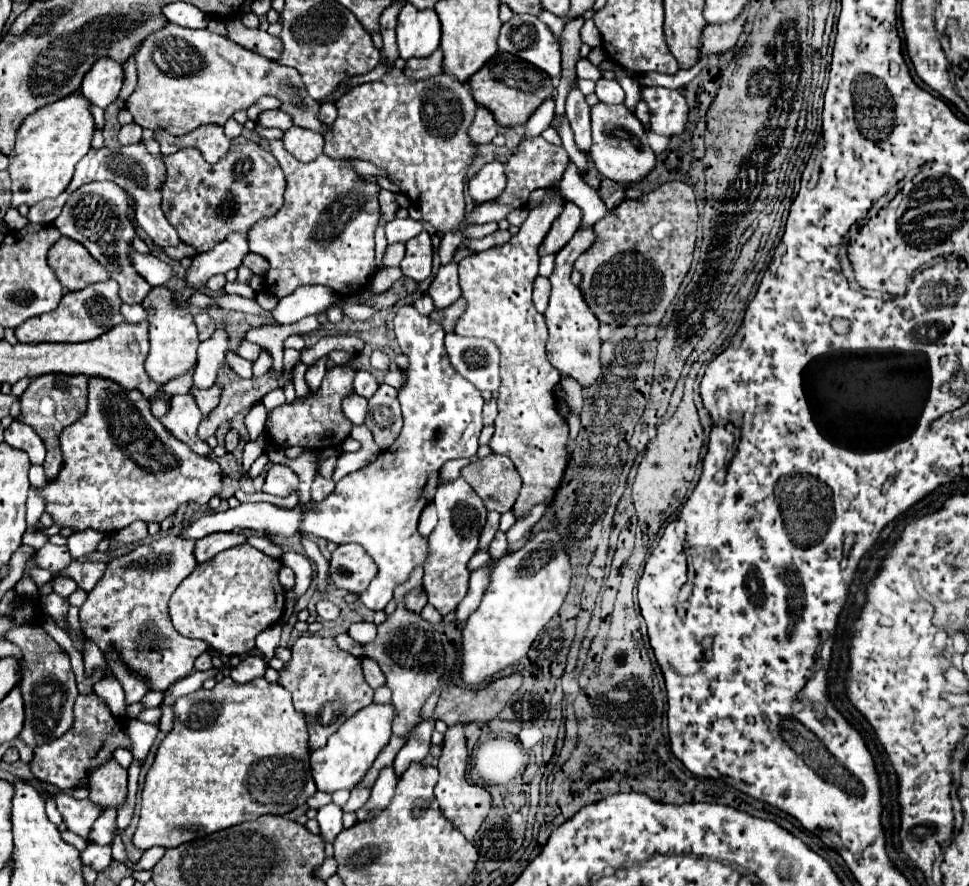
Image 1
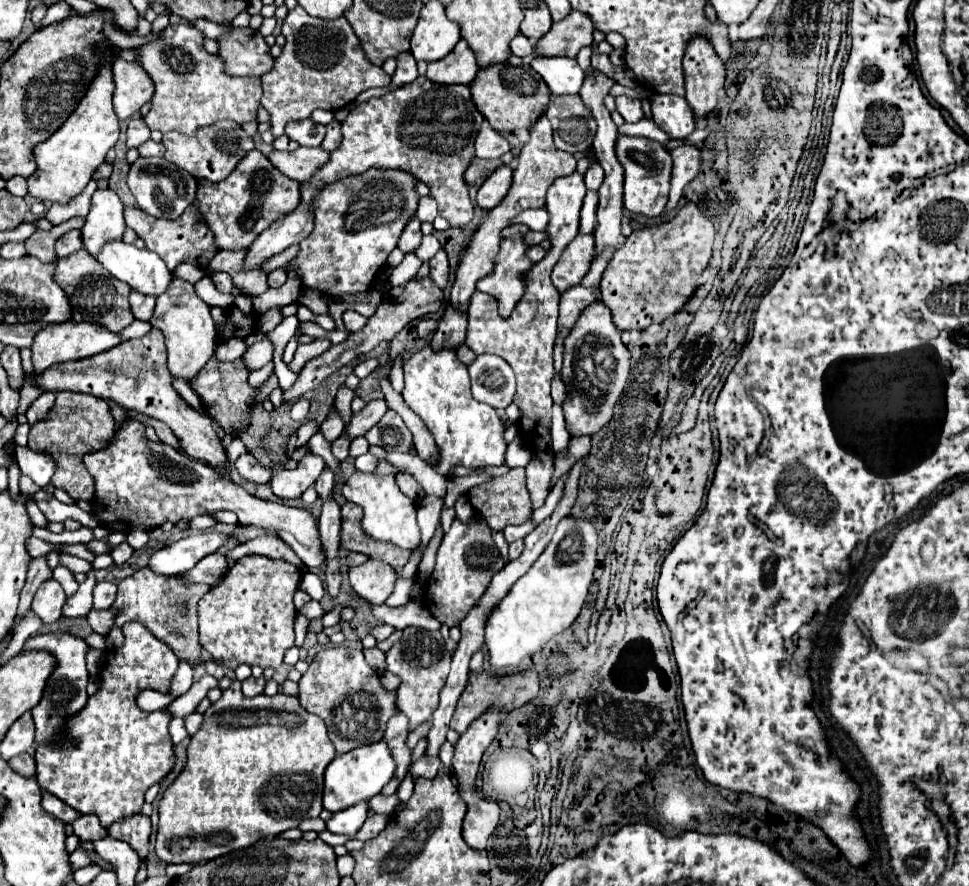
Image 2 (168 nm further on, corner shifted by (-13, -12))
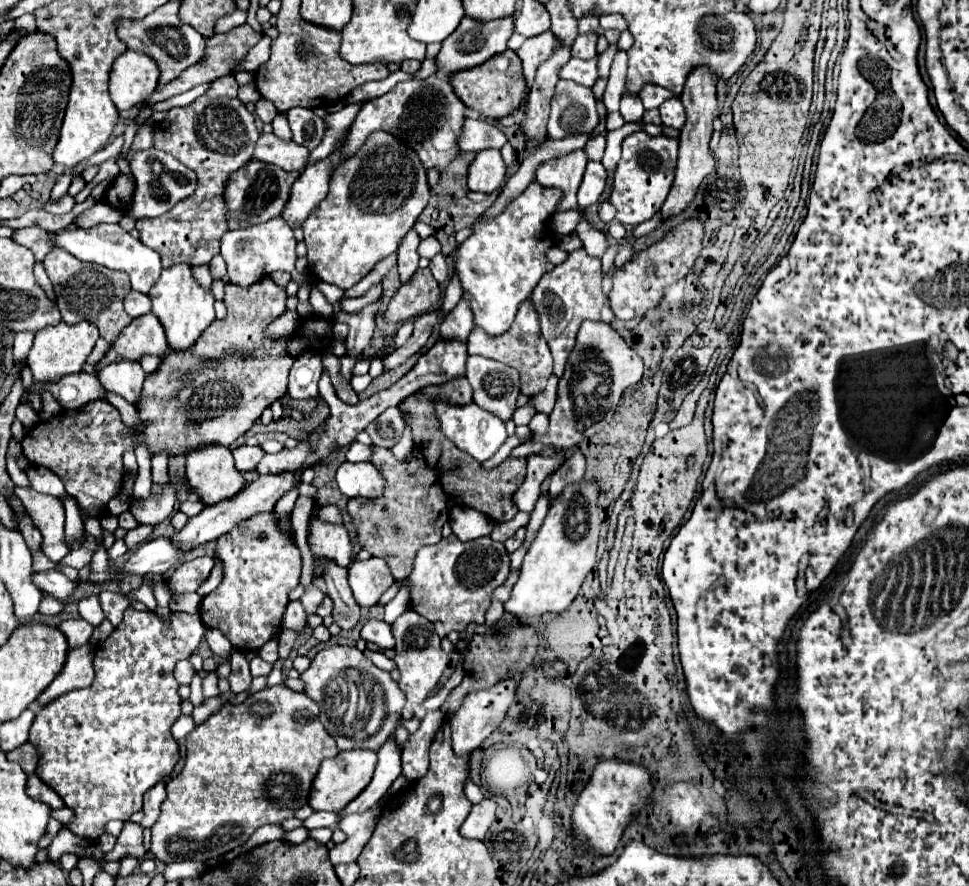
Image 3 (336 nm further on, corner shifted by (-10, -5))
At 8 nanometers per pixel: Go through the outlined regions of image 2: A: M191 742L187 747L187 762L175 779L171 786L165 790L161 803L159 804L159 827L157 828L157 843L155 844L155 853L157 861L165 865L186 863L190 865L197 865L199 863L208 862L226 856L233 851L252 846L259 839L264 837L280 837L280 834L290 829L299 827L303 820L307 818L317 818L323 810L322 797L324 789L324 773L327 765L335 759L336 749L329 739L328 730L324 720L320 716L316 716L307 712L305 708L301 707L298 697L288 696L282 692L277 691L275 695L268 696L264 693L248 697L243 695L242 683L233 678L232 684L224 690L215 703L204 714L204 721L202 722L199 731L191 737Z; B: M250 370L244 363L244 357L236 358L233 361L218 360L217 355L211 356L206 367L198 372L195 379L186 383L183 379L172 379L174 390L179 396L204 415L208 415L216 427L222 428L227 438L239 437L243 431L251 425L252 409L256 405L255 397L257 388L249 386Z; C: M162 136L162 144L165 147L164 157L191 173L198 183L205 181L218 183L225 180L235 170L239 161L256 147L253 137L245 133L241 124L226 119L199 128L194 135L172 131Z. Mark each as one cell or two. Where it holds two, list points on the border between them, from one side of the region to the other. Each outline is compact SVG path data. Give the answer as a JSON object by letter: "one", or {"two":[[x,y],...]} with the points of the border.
{"A":"one","B":{"two":[[190,383],[190,387],[198,397],[206,414]]},"C":"one"}

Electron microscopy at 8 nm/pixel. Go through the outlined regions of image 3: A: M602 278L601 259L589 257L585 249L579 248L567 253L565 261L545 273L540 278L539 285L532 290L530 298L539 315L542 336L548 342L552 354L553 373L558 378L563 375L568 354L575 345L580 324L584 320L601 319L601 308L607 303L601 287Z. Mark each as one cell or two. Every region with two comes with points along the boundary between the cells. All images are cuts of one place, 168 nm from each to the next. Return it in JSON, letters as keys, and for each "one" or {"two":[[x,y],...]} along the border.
{"A":"one"}

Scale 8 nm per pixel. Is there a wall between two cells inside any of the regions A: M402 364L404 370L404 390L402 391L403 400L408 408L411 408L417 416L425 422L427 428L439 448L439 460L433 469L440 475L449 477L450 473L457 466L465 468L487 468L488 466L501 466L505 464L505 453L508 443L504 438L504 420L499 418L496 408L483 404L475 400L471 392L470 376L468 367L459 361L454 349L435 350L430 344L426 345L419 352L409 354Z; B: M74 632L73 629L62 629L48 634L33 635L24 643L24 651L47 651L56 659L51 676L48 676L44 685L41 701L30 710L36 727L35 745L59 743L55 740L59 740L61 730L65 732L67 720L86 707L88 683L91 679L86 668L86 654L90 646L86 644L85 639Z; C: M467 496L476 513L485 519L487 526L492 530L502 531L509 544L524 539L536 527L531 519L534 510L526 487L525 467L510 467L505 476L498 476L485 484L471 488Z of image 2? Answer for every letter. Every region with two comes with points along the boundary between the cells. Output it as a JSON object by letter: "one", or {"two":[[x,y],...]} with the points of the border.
{"A":"one","B":"one","C":{"two":[[530,519],[516,525],[511,524],[502,531]]}}

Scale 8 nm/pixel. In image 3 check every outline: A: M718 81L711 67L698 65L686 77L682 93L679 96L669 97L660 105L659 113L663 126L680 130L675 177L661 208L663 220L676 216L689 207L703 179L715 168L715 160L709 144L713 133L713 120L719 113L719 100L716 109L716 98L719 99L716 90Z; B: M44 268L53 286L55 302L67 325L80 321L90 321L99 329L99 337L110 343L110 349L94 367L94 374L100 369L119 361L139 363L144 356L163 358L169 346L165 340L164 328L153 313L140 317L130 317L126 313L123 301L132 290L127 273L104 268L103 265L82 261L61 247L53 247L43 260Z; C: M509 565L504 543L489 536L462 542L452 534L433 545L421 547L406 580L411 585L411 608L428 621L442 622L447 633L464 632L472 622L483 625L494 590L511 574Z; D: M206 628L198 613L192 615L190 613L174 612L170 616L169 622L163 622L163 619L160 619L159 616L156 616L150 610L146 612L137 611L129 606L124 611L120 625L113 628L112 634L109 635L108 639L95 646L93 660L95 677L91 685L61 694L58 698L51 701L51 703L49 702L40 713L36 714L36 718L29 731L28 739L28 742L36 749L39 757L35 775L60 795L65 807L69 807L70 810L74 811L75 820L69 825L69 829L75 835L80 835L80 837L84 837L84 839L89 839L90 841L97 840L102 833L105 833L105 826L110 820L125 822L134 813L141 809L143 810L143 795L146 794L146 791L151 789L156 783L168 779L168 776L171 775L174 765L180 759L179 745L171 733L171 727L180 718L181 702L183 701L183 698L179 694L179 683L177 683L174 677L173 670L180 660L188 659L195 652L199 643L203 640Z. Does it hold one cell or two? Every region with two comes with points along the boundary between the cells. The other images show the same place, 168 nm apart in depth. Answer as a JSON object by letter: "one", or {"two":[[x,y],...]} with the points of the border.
{"A":{"two":[[679,96],[678,98],[685,114],[685,120],[680,130]]},"B":{"two":[[133,318],[121,331],[110,344]]},"C":"one","D":"one"}

